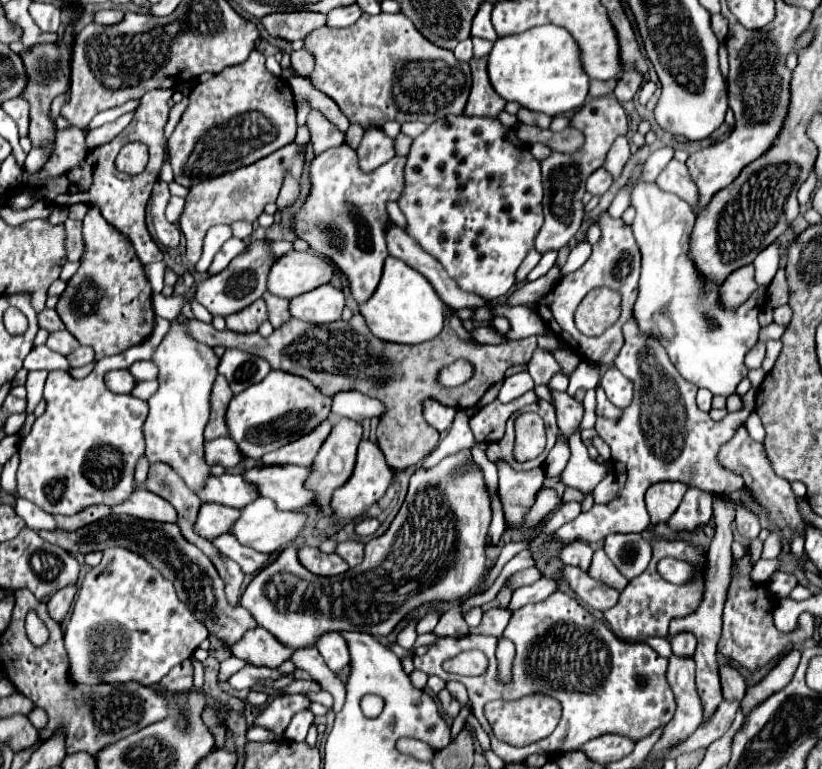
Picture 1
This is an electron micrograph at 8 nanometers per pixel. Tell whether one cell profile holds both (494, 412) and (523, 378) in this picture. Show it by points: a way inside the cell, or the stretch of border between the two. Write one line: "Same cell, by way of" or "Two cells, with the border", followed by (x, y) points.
Two cells, with the border (496, 400), (504, 404), (510, 403), (524, 395), (527, 391), (534, 389)

